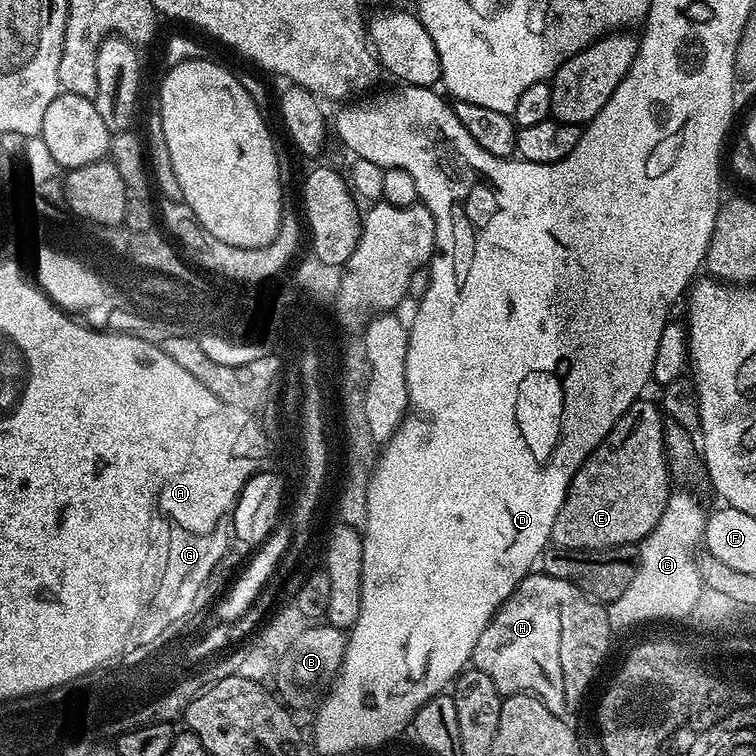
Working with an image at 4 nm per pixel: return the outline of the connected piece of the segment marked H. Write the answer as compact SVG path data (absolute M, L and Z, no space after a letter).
M533 570L522 578L522 582L518 582L518 586L492 615L486 630L482 630L478 638L478 646L474 646L471 663L482 670L482 674L486 674L486 678L490 678L504 696L529 692L531 696L537 696L555 716L567 717L568 711L583 698L588 683L595 678L608 652L608 636L607 614L597 601L562 578L550 578L545 572Z

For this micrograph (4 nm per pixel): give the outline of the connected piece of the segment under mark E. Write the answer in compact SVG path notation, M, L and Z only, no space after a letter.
M641 398L629 406L626 414L618 418L610 434L606 434L606 438L588 455L586 462L582 462L582 466L574 474L562 502L562 510L558 510L558 518L554 518L551 543L555 547L616 550L619 549L619 544L639 545L640 541L650 534L662 518L670 493L670 463L665 451L665 427L666 420L659 403L651 404L648 398Z

